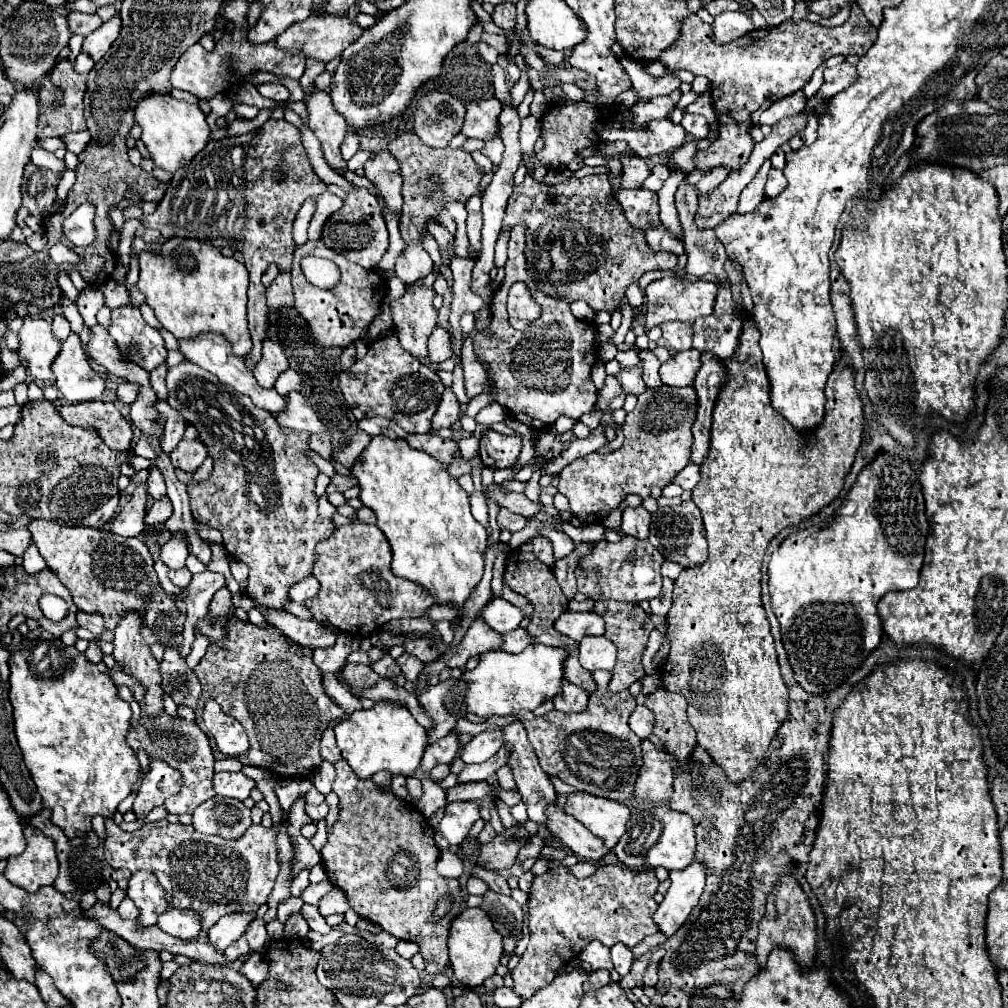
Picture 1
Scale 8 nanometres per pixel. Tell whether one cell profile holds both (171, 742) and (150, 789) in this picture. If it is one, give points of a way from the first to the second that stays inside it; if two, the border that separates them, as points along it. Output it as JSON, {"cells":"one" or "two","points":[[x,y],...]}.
{"cells":"two","points":[[150,758],[166,761],[168,765],[177,769],[177,772],[180,772],[183,777],[180,792],[177,795],[172,795],[165,802],[165,806]]}

